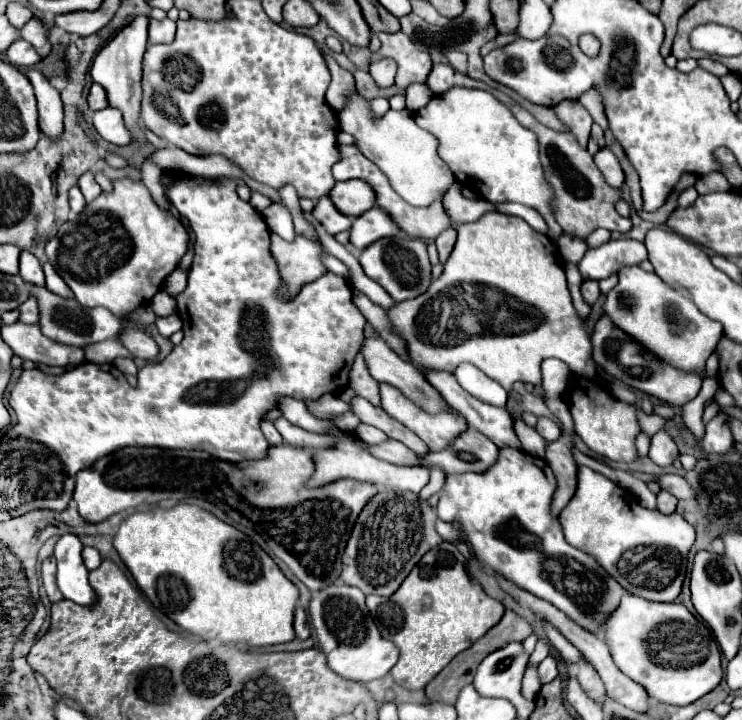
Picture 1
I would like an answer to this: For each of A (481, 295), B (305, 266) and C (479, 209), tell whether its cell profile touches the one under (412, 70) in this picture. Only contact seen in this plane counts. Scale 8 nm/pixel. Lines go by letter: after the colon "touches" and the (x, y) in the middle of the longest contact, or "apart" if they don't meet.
A: apart
B: apart
C: apart

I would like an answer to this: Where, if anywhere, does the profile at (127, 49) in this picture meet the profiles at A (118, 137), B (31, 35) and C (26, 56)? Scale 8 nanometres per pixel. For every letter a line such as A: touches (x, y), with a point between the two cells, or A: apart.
A: touches (123, 119)
B: apart
C: apart

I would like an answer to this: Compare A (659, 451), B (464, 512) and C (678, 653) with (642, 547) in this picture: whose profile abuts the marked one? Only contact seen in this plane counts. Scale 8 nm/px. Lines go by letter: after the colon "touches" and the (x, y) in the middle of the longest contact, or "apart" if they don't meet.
A: apart
B: touches (592, 556)
C: touches (650, 599)

